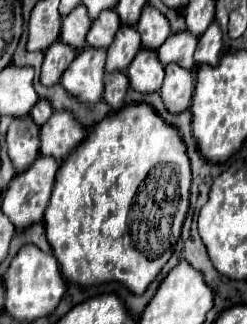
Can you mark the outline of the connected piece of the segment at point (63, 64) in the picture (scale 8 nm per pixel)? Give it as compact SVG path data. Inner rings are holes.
M59 41L53 43L47 51L45 51L45 61L41 67L41 83L45 87L51 87L55 83L59 83L61 75L65 73L65 69L69 67L69 63L75 59L77 51L69 45L61 45Z

